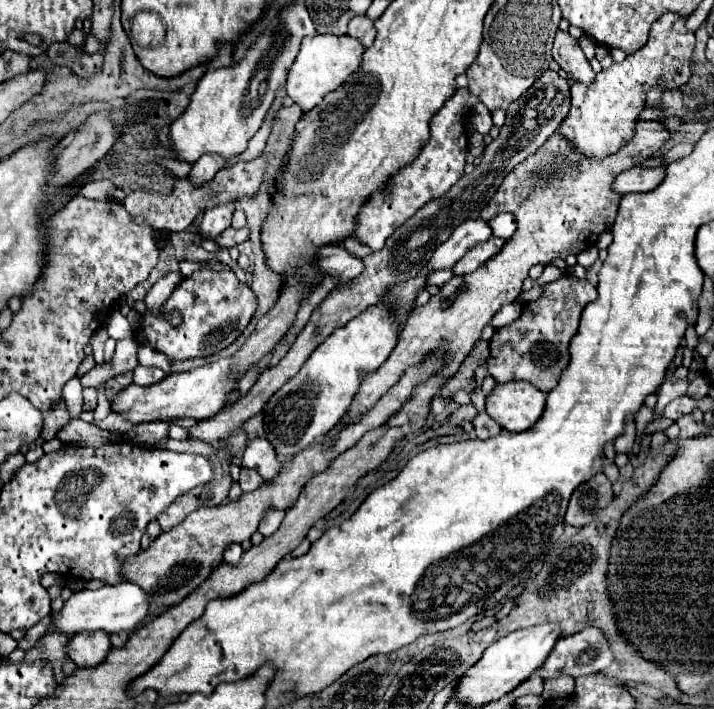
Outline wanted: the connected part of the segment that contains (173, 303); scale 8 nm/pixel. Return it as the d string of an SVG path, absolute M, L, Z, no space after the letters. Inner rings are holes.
M224 266L222 270L212 268L200 268L192 272L188 278L184 278L170 298L162 304L160 314L146 312L142 314L134 334L138 344L150 346L162 354L168 356L170 362L176 360L188 360L188 358L204 358L218 354L226 346L230 346L248 326L252 314L256 312L256 296L250 290L250 286L242 284L234 270L230 266ZM178 310L182 312L182 326L174 328L164 318L166 312Z

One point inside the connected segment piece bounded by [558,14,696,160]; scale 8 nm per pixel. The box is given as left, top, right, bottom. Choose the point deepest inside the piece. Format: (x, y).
(601, 120)

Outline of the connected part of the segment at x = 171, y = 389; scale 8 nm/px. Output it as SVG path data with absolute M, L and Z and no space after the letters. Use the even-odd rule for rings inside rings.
M222 358L214 364L206 364L190 372L168 374L162 382L152 384L148 388L130 384L110 400L110 410L122 414L132 424L154 422L154 420L166 422L172 418L196 418L196 420L212 418L216 412L224 408L228 392L236 388L234 382L228 380L228 368L230 368L230 358Z

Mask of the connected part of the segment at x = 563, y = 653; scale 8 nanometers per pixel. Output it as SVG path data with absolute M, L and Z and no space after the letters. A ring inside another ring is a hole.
M586 628L574 636L560 638L538 670L542 680L560 678L560 676L588 676L600 672L612 664L612 652L606 644L604 634L598 628Z

